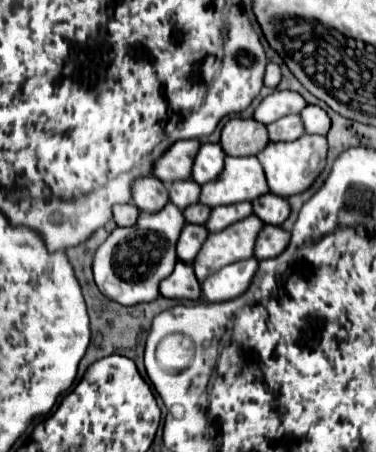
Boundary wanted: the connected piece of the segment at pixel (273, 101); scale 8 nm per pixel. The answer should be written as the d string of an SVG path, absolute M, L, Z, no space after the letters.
M275 90L259 102L253 118L257 118L257 122L261 124L271 124L273 120L279 120L285 114L299 114L303 106L305 100L301 94L291 90Z

